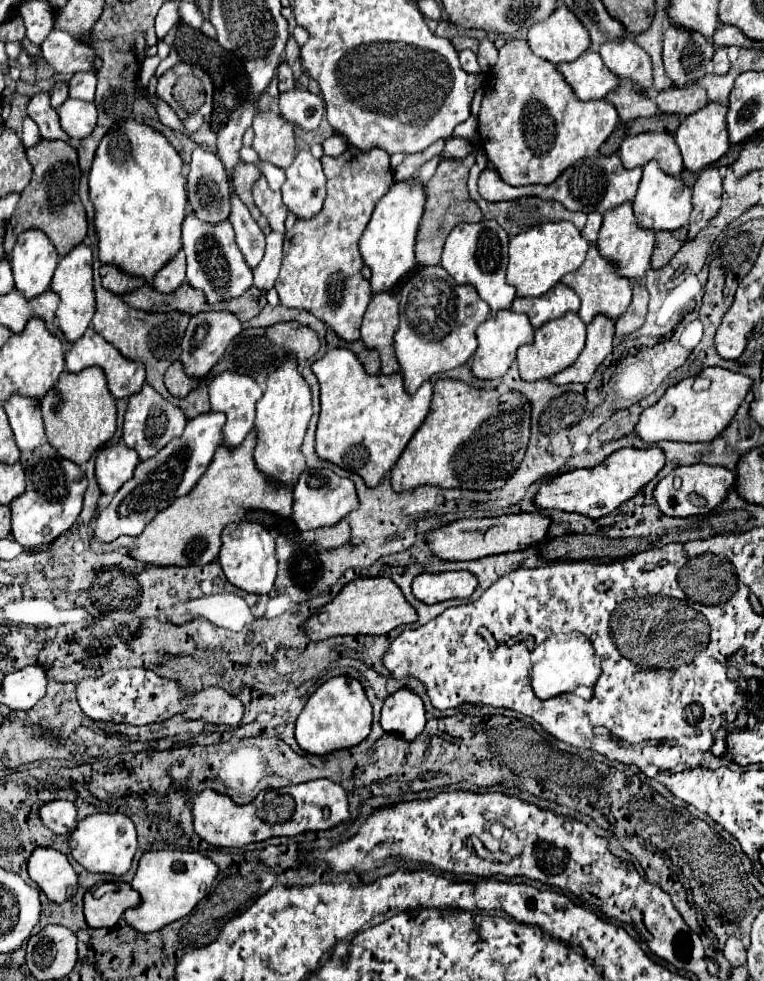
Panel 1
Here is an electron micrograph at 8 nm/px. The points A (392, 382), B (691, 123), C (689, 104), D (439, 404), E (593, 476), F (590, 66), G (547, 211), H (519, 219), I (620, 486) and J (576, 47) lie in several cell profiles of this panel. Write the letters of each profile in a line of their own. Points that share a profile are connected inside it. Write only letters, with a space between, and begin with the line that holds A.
A
B
C
D
E I
F
G H
J

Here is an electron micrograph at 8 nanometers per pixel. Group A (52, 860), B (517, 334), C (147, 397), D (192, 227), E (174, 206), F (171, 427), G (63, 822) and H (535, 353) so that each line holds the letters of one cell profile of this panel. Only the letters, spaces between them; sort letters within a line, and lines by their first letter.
A
B
C F
D
E
G
H

